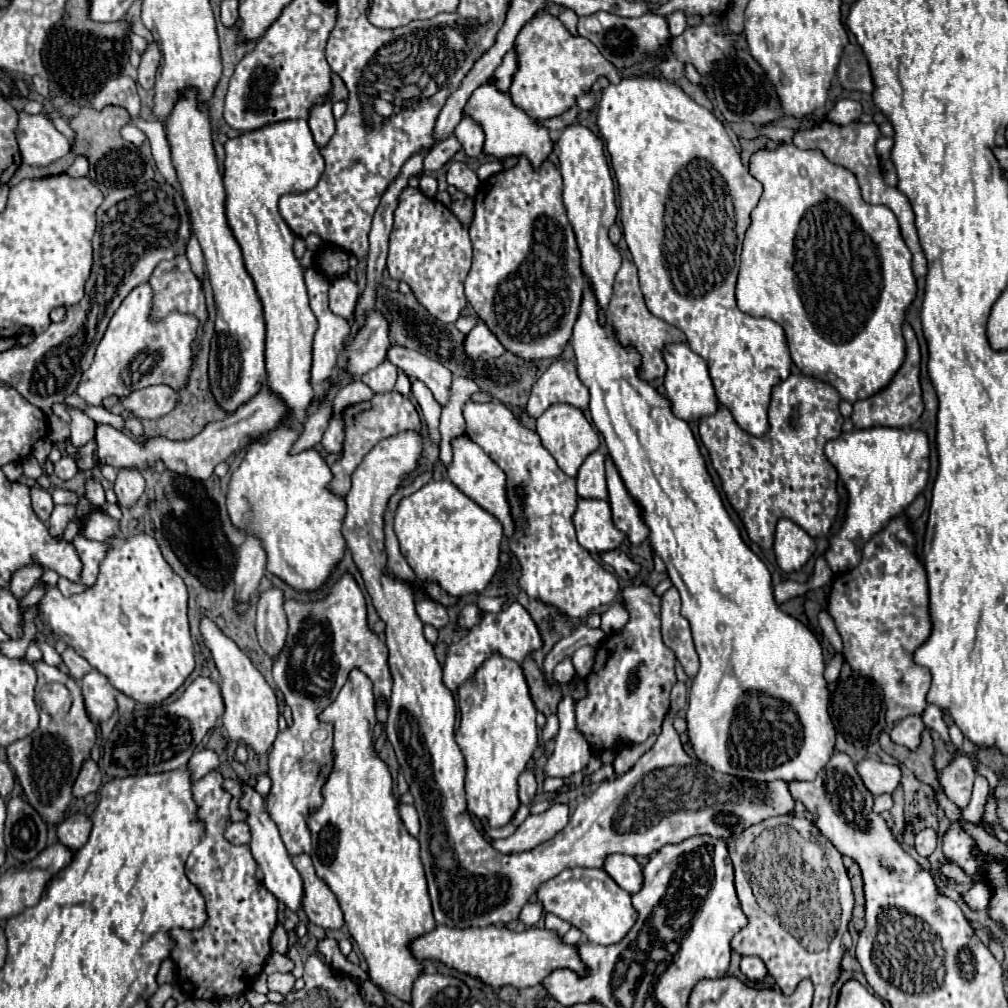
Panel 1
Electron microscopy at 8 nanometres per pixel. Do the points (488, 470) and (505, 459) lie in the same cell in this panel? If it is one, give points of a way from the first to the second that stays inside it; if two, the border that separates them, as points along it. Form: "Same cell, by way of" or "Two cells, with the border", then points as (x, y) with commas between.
Two cells, with the border (465, 434), (472, 441), (475, 441), (482, 448), (482, 451), (505, 473), (509, 510), (516, 526), (512, 539), (505, 541)

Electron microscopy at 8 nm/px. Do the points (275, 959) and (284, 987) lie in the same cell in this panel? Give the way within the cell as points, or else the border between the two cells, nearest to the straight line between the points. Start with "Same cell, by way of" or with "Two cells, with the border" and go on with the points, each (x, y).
Two cells, with the border (267, 974), (274, 974), (275, 972), (286, 972), (287, 974), (292, 974)

